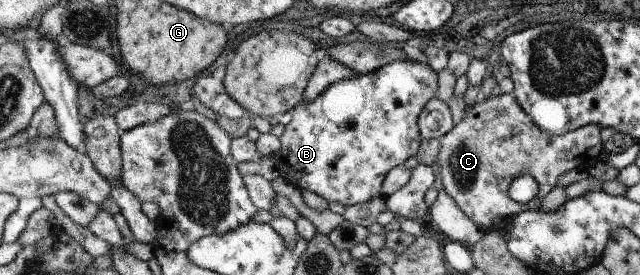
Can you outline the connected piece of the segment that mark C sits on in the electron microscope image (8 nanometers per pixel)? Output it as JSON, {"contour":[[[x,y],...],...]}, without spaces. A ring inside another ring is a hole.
{"contour":[[[501,93],[496,97],[480,99],[472,105],[473,108],[468,111],[467,117],[438,139],[440,152],[437,163],[441,167],[441,181],[444,190],[453,197],[459,209],[483,232],[497,229],[503,231],[516,215],[527,210],[539,209],[541,200],[556,187],[558,179],[564,173],[577,170],[583,161],[589,163],[589,157],[593,157],[595,161],[604,149],[600,138],[601,128],[595,124],[577,128],[562,136],[551,135],[549,137],[548,133],[541,131],[540,127],[533,123],[513,94]],[[519,176],[532,177],[538,185],[535,197],[527,203],[515,201],[508,192],[511,182]]]}

